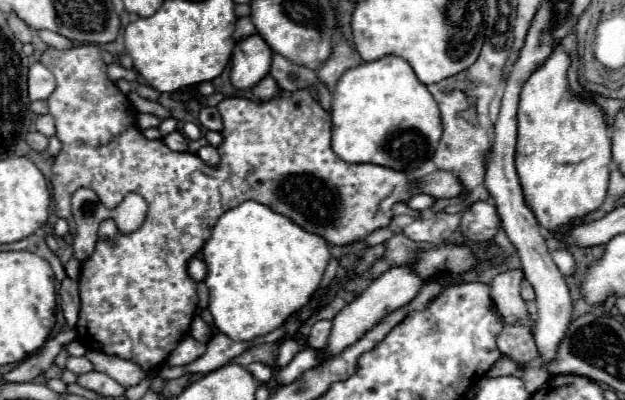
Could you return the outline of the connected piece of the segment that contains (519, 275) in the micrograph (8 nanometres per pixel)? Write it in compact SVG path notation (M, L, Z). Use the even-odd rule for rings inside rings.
M508 269L508 271L498 273L490 281L490 297L508 323L532 325L530 315L528 315L526 305L524 305L524 299L520 297L522 279L524 279L522 269Z

